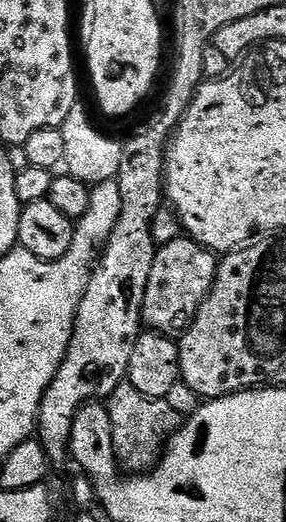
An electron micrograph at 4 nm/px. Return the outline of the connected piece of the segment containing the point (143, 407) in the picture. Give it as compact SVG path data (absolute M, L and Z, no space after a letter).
M127 380L115 388L107 399L107 423L113 431L113 450L117 461L129 472L149 472L161 461L169 441L183 425L183 415L175 412L167 400L150 400Z

